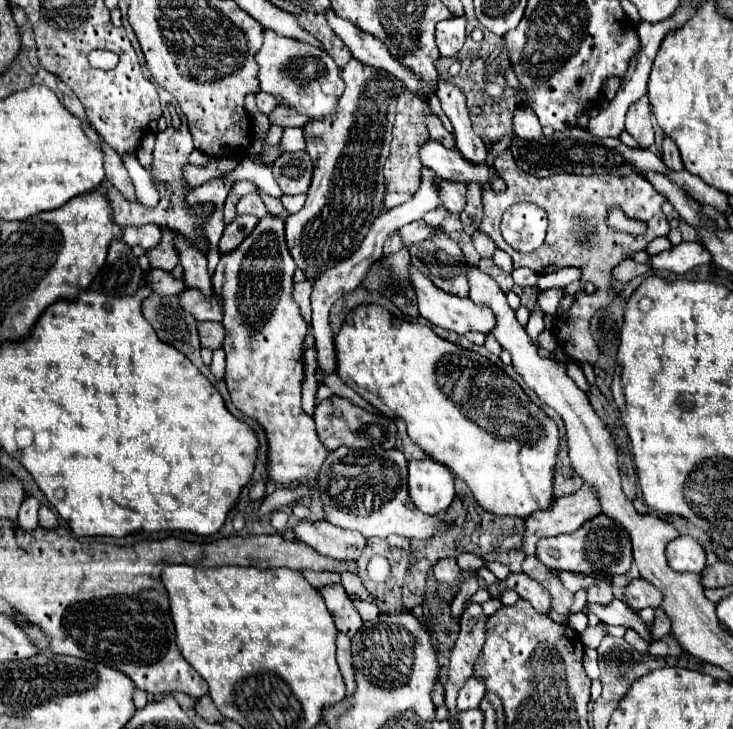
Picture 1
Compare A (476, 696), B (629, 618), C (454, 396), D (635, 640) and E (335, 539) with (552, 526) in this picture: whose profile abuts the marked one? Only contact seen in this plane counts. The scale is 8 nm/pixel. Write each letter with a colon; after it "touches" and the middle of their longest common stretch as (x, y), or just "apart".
A: apart
B: apart
C: touches (542, 510)
D: apart
E: apart

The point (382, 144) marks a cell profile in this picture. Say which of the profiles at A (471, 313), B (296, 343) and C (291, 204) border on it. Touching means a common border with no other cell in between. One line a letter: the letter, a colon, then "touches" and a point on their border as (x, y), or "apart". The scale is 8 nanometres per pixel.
A: apart
B: touches (286, 244)
C: touches (300, 208)

